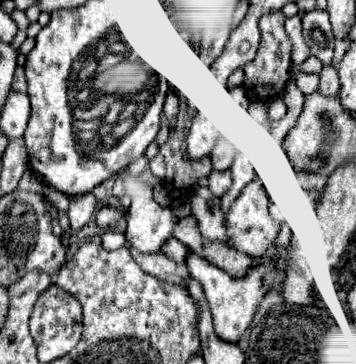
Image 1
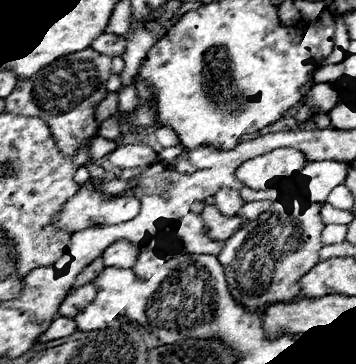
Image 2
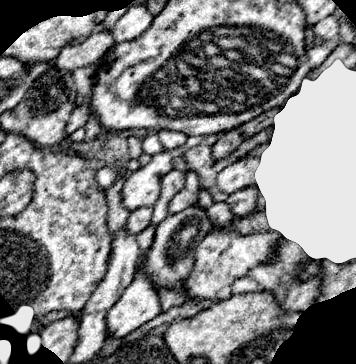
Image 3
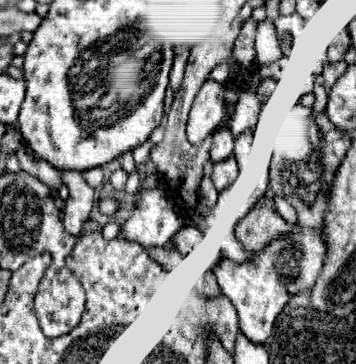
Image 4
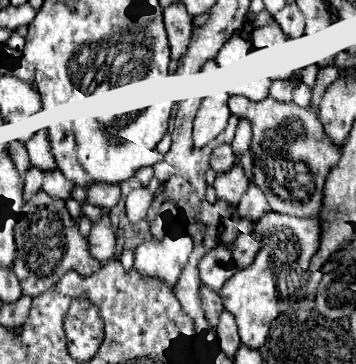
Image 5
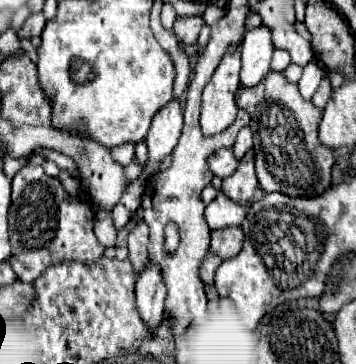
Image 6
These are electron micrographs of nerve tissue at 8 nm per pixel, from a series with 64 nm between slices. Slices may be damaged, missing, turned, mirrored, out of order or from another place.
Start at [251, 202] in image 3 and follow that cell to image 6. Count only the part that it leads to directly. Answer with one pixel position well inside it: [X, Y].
[222, 163]

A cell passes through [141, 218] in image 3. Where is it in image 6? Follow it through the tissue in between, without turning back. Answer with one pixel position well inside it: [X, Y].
[207, 270]

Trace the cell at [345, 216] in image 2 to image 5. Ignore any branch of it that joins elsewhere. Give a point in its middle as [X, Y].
[281, 92]

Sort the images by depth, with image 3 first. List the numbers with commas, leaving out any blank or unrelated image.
3, 1, 4, 5, 2, 6

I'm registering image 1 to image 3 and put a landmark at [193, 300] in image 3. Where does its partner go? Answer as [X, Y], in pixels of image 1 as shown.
[267, 255]

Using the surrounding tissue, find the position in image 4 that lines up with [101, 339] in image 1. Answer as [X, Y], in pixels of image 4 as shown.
[101, 321]

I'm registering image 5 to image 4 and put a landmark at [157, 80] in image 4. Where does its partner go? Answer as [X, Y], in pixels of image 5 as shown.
[155, 69]

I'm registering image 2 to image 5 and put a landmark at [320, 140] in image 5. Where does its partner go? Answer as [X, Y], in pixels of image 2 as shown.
[303, 272]

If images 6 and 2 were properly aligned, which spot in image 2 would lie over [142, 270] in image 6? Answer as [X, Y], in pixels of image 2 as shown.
[77, 205]

